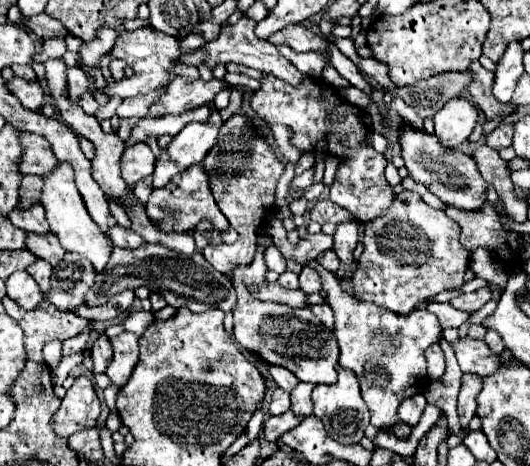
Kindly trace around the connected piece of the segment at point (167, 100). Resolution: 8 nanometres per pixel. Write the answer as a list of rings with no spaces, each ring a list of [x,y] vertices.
[[[176,77],[166,89],[166,93],[160,97],[160,101],[150,107],[150,117],[160,117],[166,113],[184,113],[186,109],[212,101],[214,95],[222,89],[230,89],[230,85],[216,77],[212,81],[182,81],[182,77]]]

